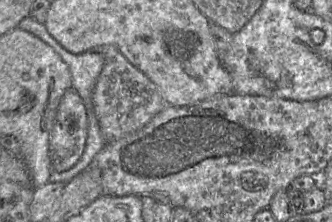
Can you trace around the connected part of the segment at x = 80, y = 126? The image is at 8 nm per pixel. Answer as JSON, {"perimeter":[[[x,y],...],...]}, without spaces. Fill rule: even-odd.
{"perimeter":[[[70,88],[63,95],[50,133],[52,168],[63,172],[81,158],[88,134],[88,116],[80,95]]]}

